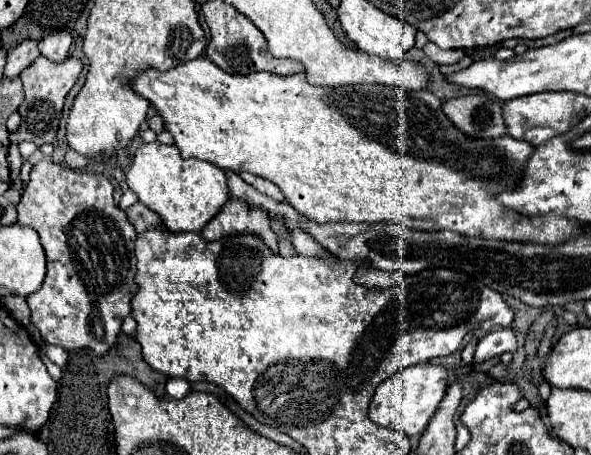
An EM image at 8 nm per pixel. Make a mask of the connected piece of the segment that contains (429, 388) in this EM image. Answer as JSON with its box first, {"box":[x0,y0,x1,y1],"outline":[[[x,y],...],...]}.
{"box":[369,363,447,437],"outline":[[[419,363],[407,369],[397,371],[389,379],[385,379],[377,389],[369,405],[369,419],[387,429],[395,429],[405,433],[407,437],[421,435],[427,429],[427,423],[435,415],[443,395],[447,389],[447,371],[441,365]]]}

